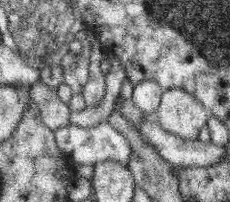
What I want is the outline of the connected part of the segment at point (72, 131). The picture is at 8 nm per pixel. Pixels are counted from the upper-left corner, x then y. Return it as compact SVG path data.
M108 122L91 128L68 124L54 132L58 147L74 163L94 166L104 159L127 163L131 156L128 140Z

